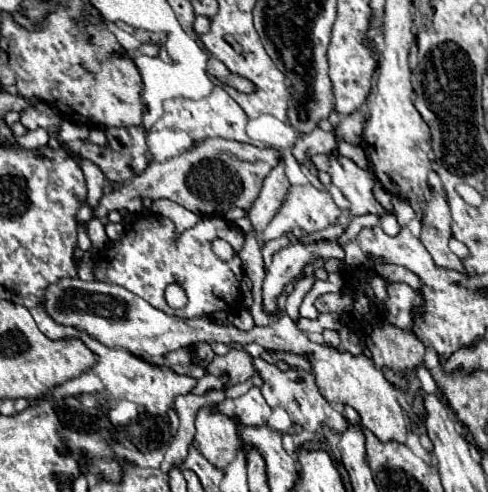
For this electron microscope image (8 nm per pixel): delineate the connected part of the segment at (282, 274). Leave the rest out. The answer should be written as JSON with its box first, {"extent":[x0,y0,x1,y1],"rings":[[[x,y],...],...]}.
{"extent":[263,241,345,317],"rings":[[[319,241],[313,245],[295,243],[273,255],[273,263],[267,269],[267,277],[263,281],[263,309],[269,317],[277,313],[277,299],[283,293],[285,283],[293,281],[307,263],[313,263],[319,257],[337,257],[343,261],[345,253],[337,247],[335,241]]]}

